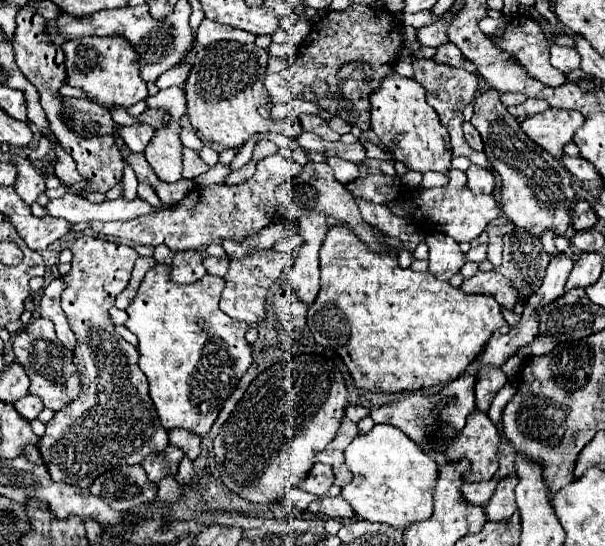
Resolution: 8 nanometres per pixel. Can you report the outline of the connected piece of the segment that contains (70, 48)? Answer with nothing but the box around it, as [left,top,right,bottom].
[63,36,147,110]

